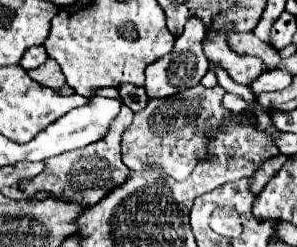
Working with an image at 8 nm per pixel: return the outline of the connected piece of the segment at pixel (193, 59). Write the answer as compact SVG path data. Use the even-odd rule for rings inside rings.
M192 20L192 24L188 24L188 28L184 28L184 34L180 38L176 38L172 52L168 56L162 56L160 60L156 60L154 64L150 64L146 68L144 88L148 92L148 98L174 96L174 94L180 94L180 92L200 84L200 80L204 78L204 74L210 68L210 62L206 60L204 52L202 52L202 38L204 38L204 24L200 24L200 20Z

